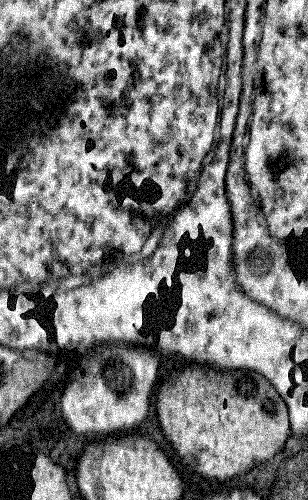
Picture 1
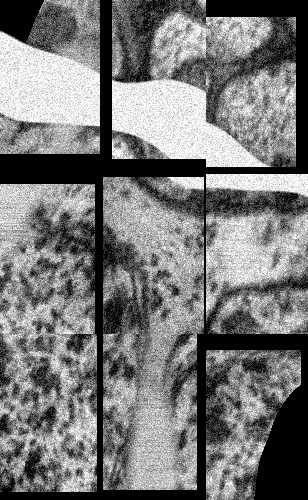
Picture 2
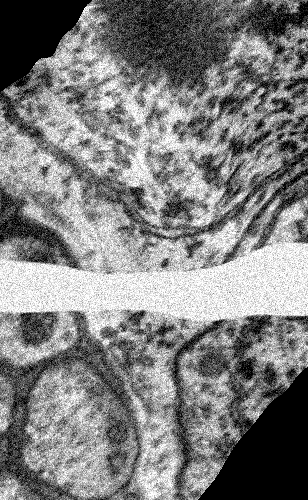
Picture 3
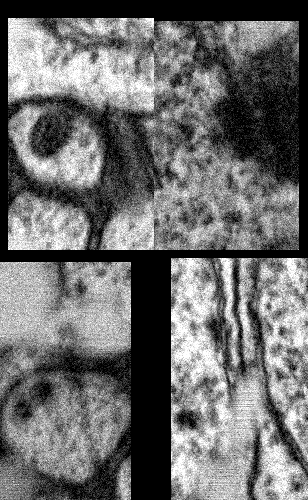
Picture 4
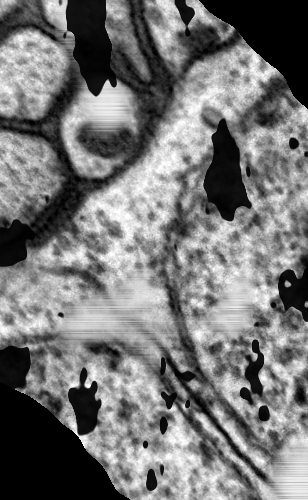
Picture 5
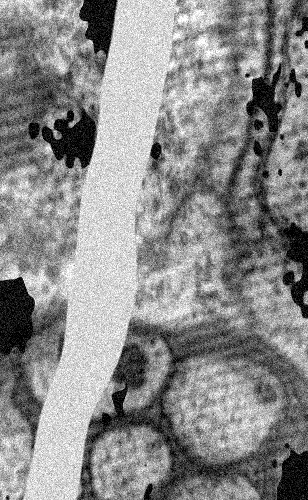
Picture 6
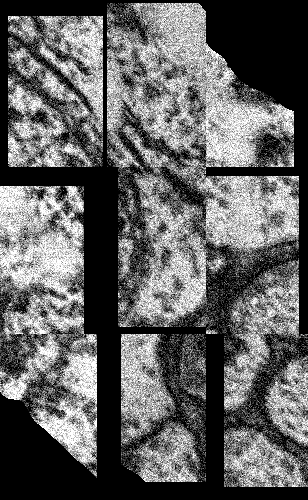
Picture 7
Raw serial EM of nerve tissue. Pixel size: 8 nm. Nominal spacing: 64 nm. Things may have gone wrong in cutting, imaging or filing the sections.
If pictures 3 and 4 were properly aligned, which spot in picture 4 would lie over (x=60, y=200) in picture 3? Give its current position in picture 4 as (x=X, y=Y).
(x=83, y=76)

